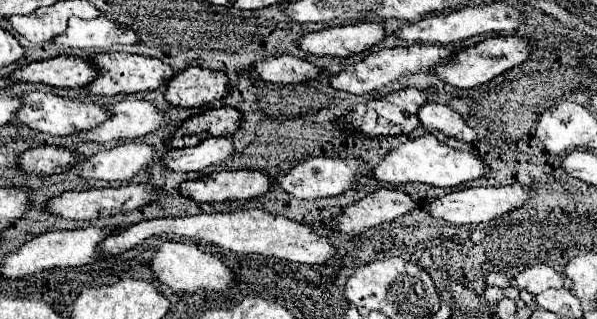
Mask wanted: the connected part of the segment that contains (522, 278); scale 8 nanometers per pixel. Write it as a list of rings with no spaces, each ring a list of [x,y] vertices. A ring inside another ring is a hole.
[[[539,263],[539,265],[531,265],[523,271],[519,271],[513,279],[513,285],[517,289],[525,289],[531,295],[537,293],[545,293],[545,289],[559,289],[563,287],[563,275],[559,271],[555,271],[551,265],[547,263]]]

